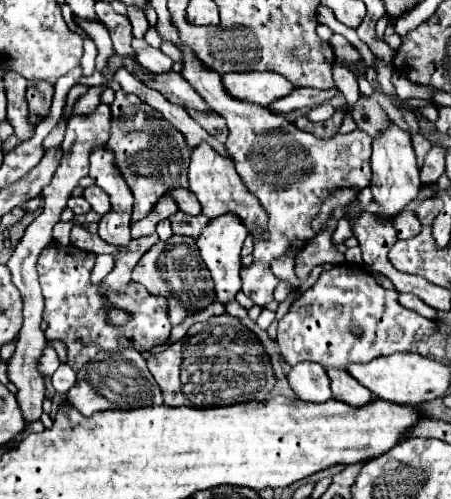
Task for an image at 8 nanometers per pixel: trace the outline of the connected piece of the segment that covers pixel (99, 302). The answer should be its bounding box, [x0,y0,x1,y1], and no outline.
[36,242,170,370]

